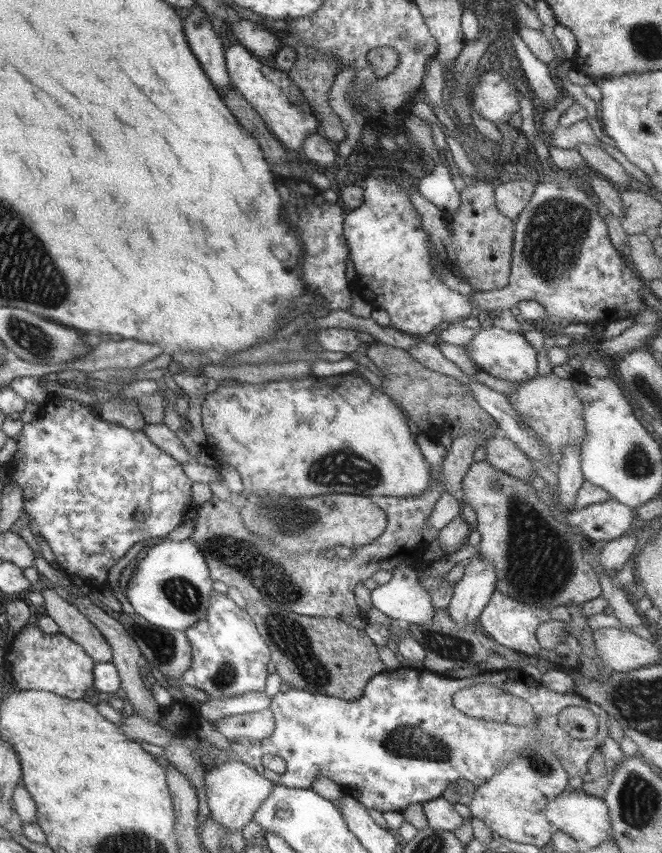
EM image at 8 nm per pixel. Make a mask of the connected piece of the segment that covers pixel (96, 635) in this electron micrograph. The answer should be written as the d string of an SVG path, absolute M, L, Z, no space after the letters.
M50 587L40 592L44 597L44 614L58 623L60 633L82 646L95 663L113 662L111 646L85 614Z

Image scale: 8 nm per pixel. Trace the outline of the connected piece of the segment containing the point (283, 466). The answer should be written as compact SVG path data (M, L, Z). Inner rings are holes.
M344 373L334 376L318 377L314 374L305 375L302 378L288 380L267 381L262 383L248 383L236 380L225 380L214 391L205 396L201 406L202 427L206 434L204 450L214 456L217 464L230 464L240 474L243 484L250 492L262 494L276 493L290 498L313 497L323 494L340 493L356 494L358 496L372 497L383 501L388 496L416 496L424 494L428 490L430 481L433 480L431 468L426 464L426 457L422 449L418 447L414 435L408 427L408 415L388 395L372 386L369 381L359 373Z

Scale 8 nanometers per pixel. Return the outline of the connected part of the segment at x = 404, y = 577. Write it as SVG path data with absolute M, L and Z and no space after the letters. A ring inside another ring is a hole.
M404 563L388 583L371 590L372 606L402 625L424 624L434 618L432 595L418 581L416 574L412 563Z

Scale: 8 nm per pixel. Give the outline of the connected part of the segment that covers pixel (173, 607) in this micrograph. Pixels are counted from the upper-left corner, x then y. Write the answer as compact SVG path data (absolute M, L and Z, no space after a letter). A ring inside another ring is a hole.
M190 539L182 542L159 540L143 552L140 561L137 562L127 584L126 600L134 607L134 612L144 617L150 624L165 629L185 631L206 617L206 611L210 605L210 593L214 589L212 581L204 554L200 553L194 541Z

